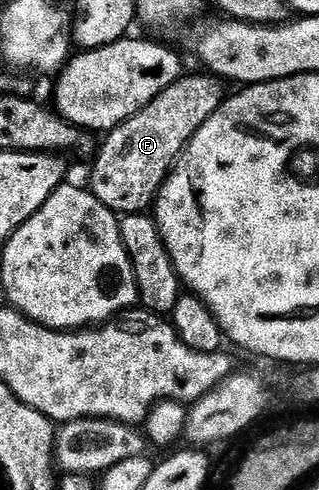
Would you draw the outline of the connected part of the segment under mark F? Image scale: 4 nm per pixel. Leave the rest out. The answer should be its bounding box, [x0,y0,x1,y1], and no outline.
[88,72,228,216]

